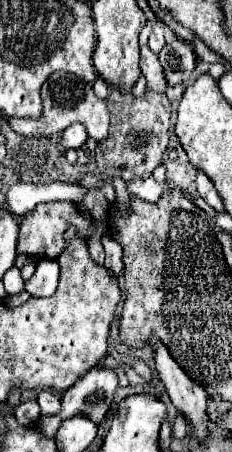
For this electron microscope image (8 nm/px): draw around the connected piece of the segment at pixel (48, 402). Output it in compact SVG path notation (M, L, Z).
M42 390L40 394L38 394L38 404L40 404L40 410L42 410L42 414L54 414L58 408L60 408L60 398L56 398L52 392L48 392L48 390Z

